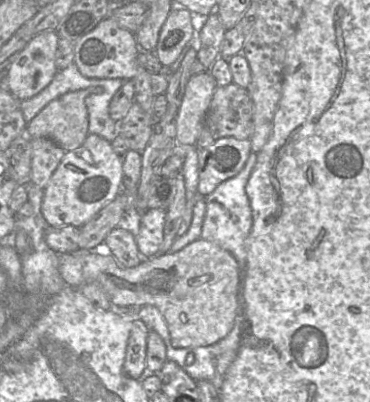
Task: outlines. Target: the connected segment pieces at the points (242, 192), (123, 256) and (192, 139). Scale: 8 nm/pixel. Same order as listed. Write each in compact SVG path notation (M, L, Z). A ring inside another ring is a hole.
M251 152L244 168L235 177L230 178L204 198L206 213L201 231L202 240L214 243L230 252L239 266L245 270L247 263L248 239L252 226L252 209L246 194L246 184L257 162L257 155Z
M119 226L107 235L97 253L112 255L125 268L138 266L144 259L138 250L135 235Z
M208 71L188 79L175 119L176 139L179 145L194 146L197 142L216 88L217 83Z

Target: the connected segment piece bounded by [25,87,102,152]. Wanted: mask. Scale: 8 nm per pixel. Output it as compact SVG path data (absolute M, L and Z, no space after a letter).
M89 87L66 93L47 104L31 121L27 123L25 135L29 138L45 137L56 142L64 151L78 149L89 134L89 115L85 99L91 94L99 94L99 87Z

